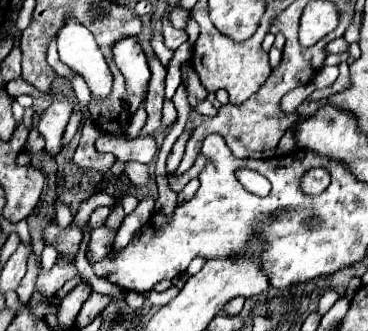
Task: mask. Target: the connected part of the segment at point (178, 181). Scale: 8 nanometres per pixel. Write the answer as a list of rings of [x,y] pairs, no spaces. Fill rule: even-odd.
[[[200,156],[198,160],[196,160],[196,164],[190,168],[190,170],[186,170],[184,174],[180,174],[180,176],[168,176],[168,182],[170,182],[170,188],[174,190],[174,192],[182,192],[182,188],[192,180],[192,178],[196,178],[198,174],[200,174],[200,170],[204,168],[204,162],[206,162],[206,158],[204,156]]]

